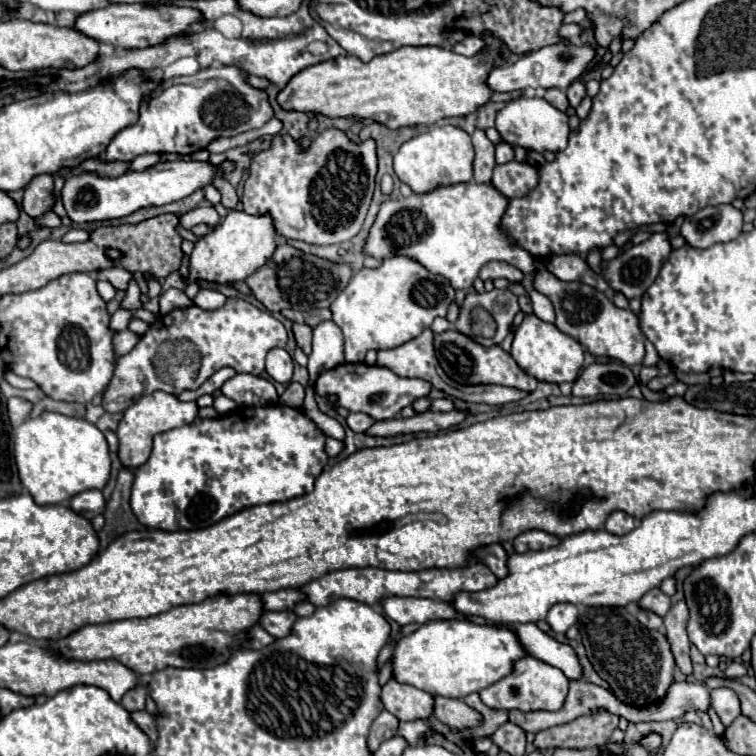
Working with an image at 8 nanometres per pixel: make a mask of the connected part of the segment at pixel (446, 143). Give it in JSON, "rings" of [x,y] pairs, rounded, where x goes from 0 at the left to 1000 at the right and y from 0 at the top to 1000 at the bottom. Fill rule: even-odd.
{"rings":[[[571,167],[561,177],[537,185],[521,206],[524,233],[540,243],[550,257],[561,257],[587,243],[606,243],[624,238],[627,196],[622,180],[603,167]]]}

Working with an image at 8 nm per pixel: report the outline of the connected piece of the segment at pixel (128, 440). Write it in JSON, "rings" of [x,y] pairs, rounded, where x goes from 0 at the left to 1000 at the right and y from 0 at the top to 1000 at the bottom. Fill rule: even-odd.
{"rings":[[[201,519],[201,521],[193,521],[193,524],[185,524],[167,545],[164,545],[164,553],[159,556],[156,561],[156,569],[153,569],[153,577],[159,582],[159,595],[156,595],[156,603],[159,603],[159,611],[161,616],[167,619],[175,619],[180,622],[183,616],[188,616],[196,603],[198,603],[198,595],[201,595],[201,579],[212,571],[222,571],[228,566],[235,566],[235,563],[243,563],[249,558],[254,558],[257,553],[262,550],[262,534],[259,532],[238,532],[230,521],[220,521],[220,519]]]}

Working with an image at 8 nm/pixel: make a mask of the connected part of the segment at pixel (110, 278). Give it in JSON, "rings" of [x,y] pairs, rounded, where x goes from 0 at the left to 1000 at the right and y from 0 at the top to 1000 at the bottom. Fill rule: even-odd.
{"rings":[[[148,352],[130,360],[130,370],[146,373],[153,384],[167,384],[169,373],[175,370],[175,360],[169,360],[164,352]]]}

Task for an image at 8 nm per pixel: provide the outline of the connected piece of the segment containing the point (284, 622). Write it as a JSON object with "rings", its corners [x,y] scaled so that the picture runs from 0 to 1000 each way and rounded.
{"rings":[[[354,810],[344,815],[341,828],[347,828],[362,844],[373,844],[376,839],[381,839],[381,833],[386,833],[389,820],[392,820],[389,810]]]}

